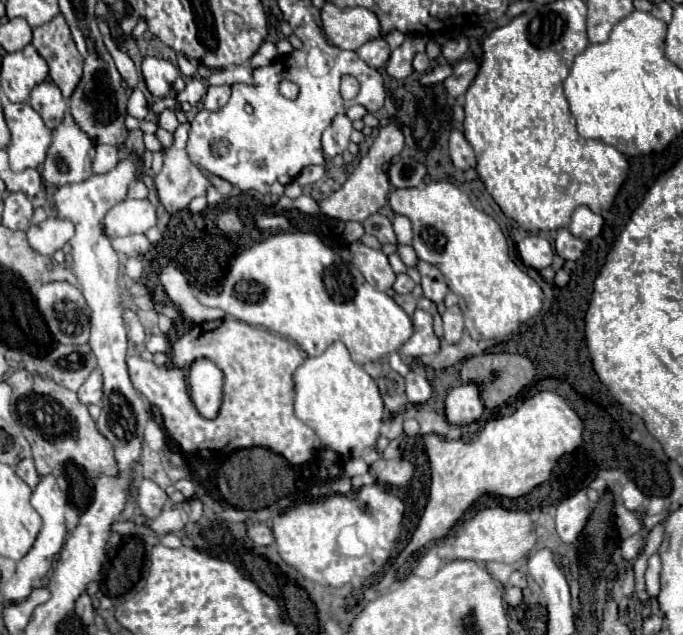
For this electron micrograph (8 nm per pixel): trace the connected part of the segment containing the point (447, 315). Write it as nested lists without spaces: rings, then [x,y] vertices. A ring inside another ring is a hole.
[[[458,306],[446,308],[446,312],[442,314],[442,320],[444,320],[444,340],[448,344],[456,344],[464,334],[464,318],[460,308]]]

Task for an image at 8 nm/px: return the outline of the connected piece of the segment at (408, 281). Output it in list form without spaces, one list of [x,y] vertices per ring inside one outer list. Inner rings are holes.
[[[398,274],[398,278],[396,278],[396,282],[394,282],[394,290],[398,292],[398,294],[410,294],[412,290],[414,290],[414,280],[408,276],[408,274]]]

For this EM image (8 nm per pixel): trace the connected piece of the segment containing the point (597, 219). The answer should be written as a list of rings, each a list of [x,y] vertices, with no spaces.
[[[578,206],[578,208],[574,210],[574,214],[572,214],[572,222],[570,222],[568,230],[570,230],[576,238],[580,238],[580,240],[592,240],[594,236],[600,234],[602,224],[604,224],[602,216],[594,214],[594,212],[592,212],[590,208],[586,208],[586,206]]]

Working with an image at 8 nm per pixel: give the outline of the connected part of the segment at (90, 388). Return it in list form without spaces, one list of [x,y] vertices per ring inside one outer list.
[[[94,370],[88,380],[80,386],[78,390],[78,398],[80,402],[84,402],[86,406],[88,404],[98,404],[102,400],[102,376],[100,376],[100,370]]]

